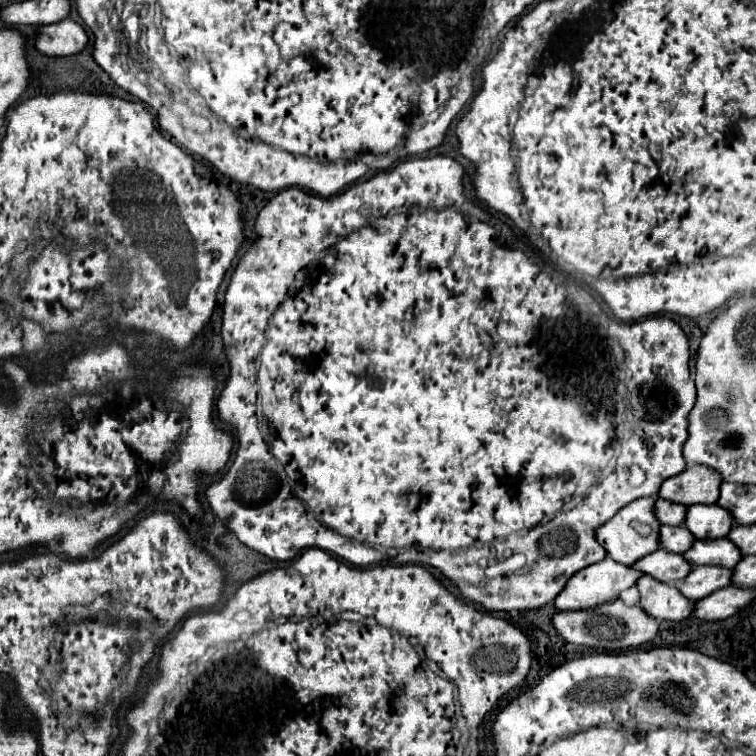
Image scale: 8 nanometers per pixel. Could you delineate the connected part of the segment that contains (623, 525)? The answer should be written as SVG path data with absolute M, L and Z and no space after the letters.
M657 496L633 500L623 510L619 510L613 520L609 520L607 524L603 524L597 530L597 540L607 550L609 558L626 566L633 566L643 556L647 556L659 548L661 522L657 520L657 514L655 514L655 502L657 502Z

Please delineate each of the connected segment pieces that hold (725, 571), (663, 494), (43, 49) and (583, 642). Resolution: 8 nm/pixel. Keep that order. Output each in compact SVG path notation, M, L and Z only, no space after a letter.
M697 566L685 578L681 594L689 600L703 600L711 592L733 584L733 568L723 566Z
M691 466L685 472L667 478L659 490L659 498L685 506L715 504L719 500L721 484L723 478L717 470L709 470L707 466Z
M61 20L39 28L37 50L47 56L75 56L85 50L89 42L87 32L73 20Z
M621 600L597 606L593 610L571 610L571 612L557 612L553 616L553 624L557 632L571 644L577 646L599 646L607 650L625 650L637 648L659 634L659 622L649 616L641 606L625 606Z

